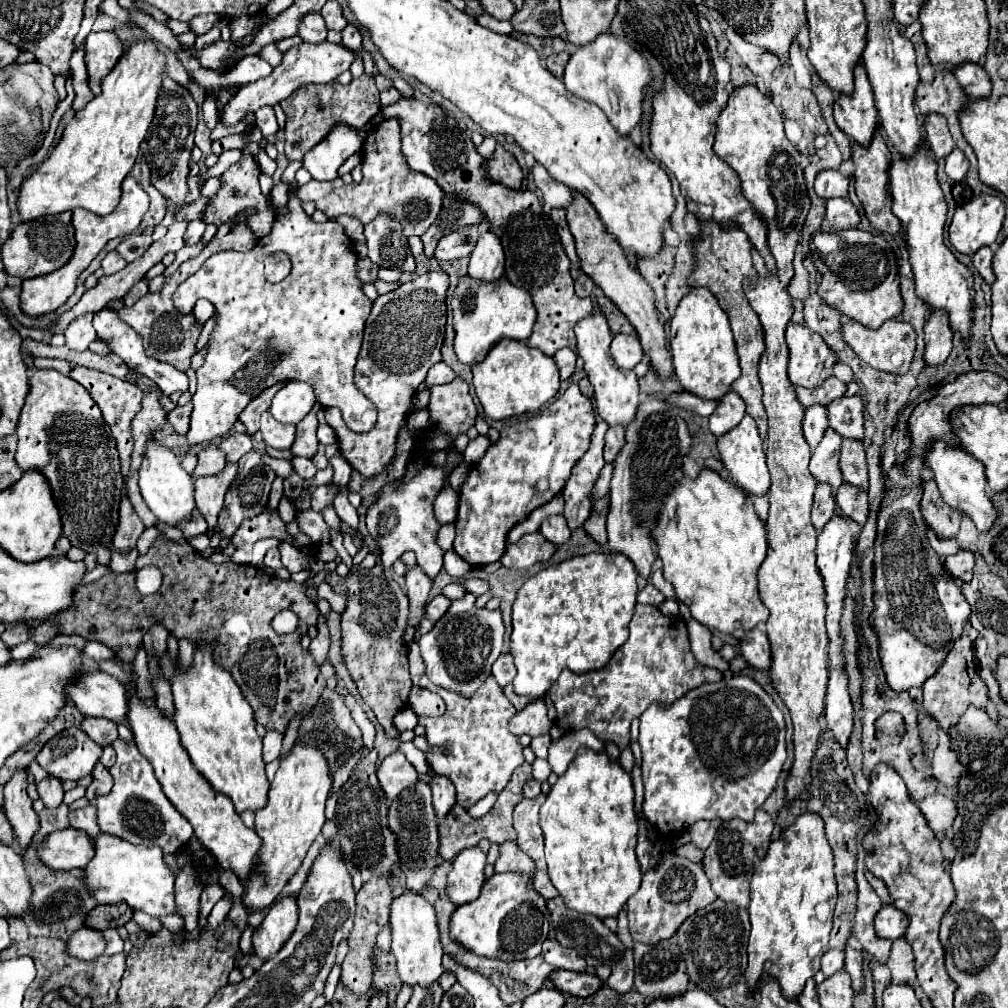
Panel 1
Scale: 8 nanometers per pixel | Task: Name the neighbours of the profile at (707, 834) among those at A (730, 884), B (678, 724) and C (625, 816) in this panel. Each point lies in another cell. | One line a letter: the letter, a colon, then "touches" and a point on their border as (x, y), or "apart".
A: touches (713, 837)
B: touches (705, 819)
C: apart

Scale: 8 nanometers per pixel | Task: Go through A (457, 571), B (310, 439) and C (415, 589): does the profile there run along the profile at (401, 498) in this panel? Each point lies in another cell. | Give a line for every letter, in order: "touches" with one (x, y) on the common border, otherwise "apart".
A: touches (443, 560)
B: apart
C: touches (424, 572)

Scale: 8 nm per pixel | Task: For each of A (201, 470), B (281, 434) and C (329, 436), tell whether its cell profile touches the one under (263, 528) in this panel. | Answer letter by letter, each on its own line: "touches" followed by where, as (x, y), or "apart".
A: apart
B: apart
C: apart

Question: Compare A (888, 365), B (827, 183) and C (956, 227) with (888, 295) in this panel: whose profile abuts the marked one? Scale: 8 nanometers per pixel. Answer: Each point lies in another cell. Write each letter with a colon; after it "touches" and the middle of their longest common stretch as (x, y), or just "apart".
A: touches (867, 326)
B: touches (837, 197)
C: apart

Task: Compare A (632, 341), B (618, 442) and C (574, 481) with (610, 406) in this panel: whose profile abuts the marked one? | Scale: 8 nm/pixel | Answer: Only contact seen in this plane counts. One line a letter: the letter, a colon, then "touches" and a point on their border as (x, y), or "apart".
A: touches (613, 357)
B: touches (617, 426)
C: touches (604, 421)

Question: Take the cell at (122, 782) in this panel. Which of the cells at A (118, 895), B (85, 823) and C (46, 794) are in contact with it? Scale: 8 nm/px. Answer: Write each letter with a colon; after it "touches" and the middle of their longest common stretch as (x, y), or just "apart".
A: touches (134, 843)
B: touches (96, 817)
C: apart

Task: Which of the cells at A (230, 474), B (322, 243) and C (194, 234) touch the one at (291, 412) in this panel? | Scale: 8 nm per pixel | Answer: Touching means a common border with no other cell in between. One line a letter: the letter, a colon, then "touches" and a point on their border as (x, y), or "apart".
A: apart
B: touches (307, 384)
C: apart

